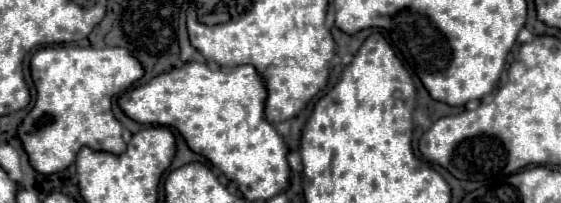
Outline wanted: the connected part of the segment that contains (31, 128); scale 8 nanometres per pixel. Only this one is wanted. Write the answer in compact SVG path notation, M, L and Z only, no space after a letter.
M66 42L46 44L46 46L38 46L33 51L30 70L38 90L38 98L36 98L36 106L20 124L18 138L22 140L24 150L28 152L30 164L40 174L56 174L66 170L76 160L76 154L82 146L88 146L92 150L112 152L112 154L122 154L126 150L126 144L122 140L122 124L112 114L112 102L118 94L128 90L136 80L144 76L142 64L126 48L66 46Z

